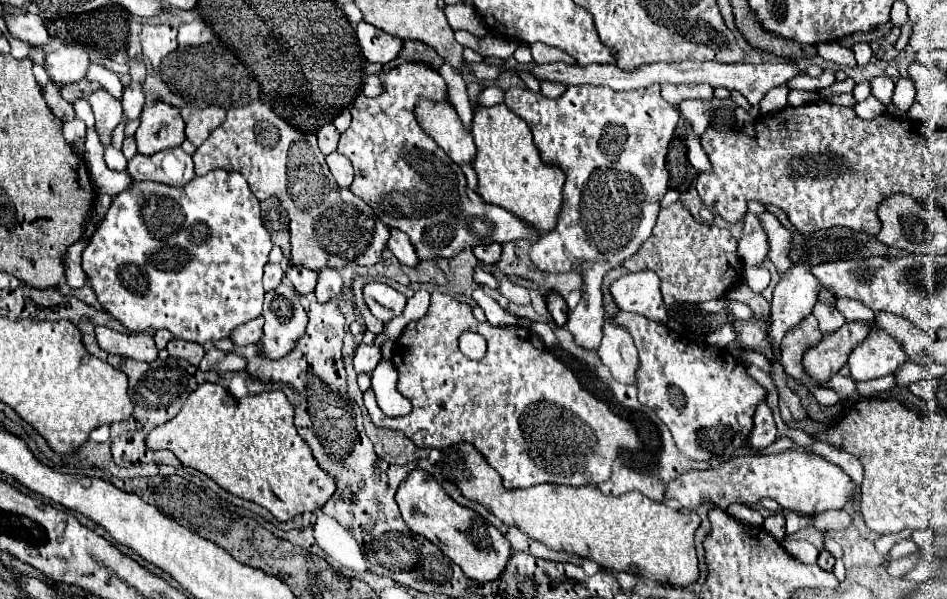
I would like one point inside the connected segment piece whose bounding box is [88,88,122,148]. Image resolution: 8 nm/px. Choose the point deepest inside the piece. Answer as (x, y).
(108, 113)

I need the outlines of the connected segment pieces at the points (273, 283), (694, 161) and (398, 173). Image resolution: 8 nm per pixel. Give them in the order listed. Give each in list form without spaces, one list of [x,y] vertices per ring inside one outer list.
[[[266,264],[264,266],[264,290],[266,292],[274,290],[282,282],[282,276],[284,276],[284,272],[282,272],[280,264]]]
[[[686,120],[686,132],[688,132],[688,138],[686,138],[686,148],[688,148],[688,158],[690,158],[690,164],[698,170],[698,172],[710,172],[710,160],[704,152],[704,148],[700,146],[700,138],[694,136],[692,132],[692,126],[690,122]]]
[[[406,62],[388,72],[380,72],[384,94],[378,98],[358,95],[349,105],[352,124],[342,132],[338,152],[348,156],[354,166],[354,182],[350,192],[360,196],[374,214],[388,226],[408,234],[418,258],[454,258],[464,248],[480,244],[504,244],[514,238],[538,240],[540,234],[528,224],[512,216],[500,206],[478,200],[468,194],[466,178],[458,164],[454,164],[444,150],[422,134],[414,122],[414,102],[418,98],[448,98],[448,88],[442,76],[426,64]]]

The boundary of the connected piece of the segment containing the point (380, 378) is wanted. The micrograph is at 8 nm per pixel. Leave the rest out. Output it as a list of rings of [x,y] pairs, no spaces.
[[[381,360],[371,374],[371,388],[386,416],[406,416],[412,410],[412,404],[396,390],[396,380],[398,374],[390,360]]]

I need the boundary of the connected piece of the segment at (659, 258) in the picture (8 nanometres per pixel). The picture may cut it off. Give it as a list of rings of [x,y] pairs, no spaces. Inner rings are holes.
[[[680,204],[662,208],[648,242],[642,244],[638,254],[624,262],[624,268],[630,272],[652,270],[658,274],[662,286],[662,298],[670,310],[674,304],[682,302],[704,302],[712,298],[726,296],[734,286],[742,282],[742,260],[736,254],[738,240],[730,230],[696,222],[692,214]]]

